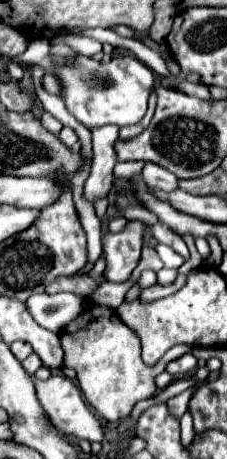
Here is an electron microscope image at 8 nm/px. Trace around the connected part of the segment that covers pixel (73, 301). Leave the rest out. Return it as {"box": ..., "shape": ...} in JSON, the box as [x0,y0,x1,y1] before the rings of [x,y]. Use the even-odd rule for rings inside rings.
{"box":[25,293,85,333],"shape":[[[41,293],[29,297],[25,305],[37,323],[55,333],[59,333],[85,309],[85,301],[73,293]]]}

